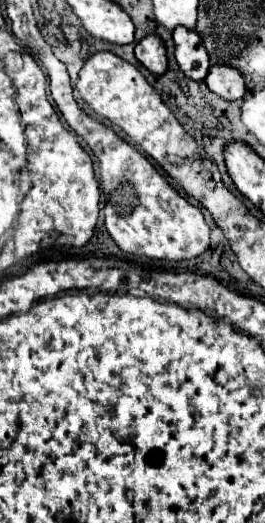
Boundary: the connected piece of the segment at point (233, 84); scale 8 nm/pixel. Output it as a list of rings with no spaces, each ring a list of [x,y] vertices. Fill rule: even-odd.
[[[212,66],[204,82],[210,92],[218,94],[222,100],[228,100],[228,102],[240,100],[246,92],[242,76],[228,66]]]

